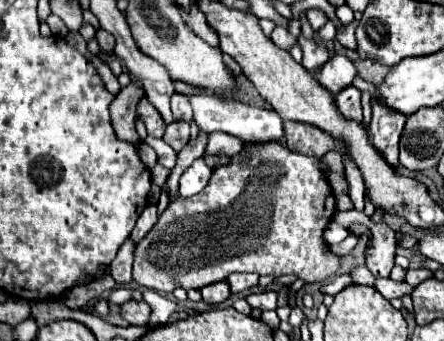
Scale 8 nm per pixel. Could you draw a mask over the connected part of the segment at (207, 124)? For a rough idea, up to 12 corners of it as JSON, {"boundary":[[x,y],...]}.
{"boundary":[[187,95],[201,131],[281,141],[273,109]]}

